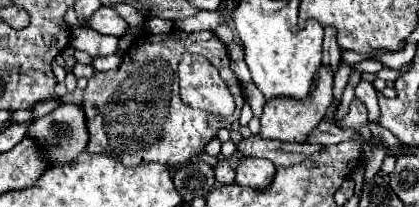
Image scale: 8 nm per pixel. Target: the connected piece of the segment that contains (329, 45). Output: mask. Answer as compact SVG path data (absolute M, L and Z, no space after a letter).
M327 26L323 40L323 64L337 70L339 62L341 62L341 48L337 44L337 32L333 26Z

